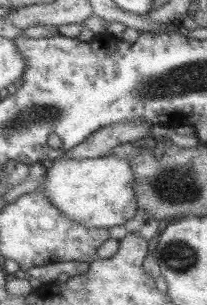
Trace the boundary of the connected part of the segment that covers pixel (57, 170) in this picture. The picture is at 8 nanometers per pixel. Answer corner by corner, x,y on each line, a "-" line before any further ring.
114,155
76,160
54,159
45,172
41,189
50,204
54,204
68,220
82,224
84,228
104,228
124,225
137,210
136,196
132,190
133,172
128,159

